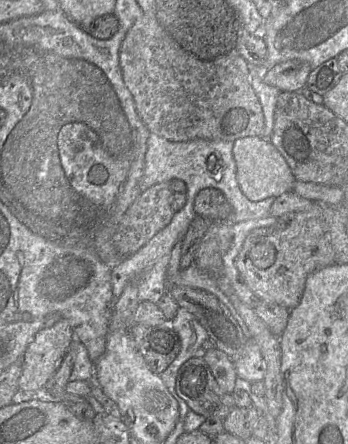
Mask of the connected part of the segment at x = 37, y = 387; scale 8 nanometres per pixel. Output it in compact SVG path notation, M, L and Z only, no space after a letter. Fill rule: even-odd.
M64 318L41 329L23 356L19 388L25 392L41 393L59 368L73 340L73 328Z

